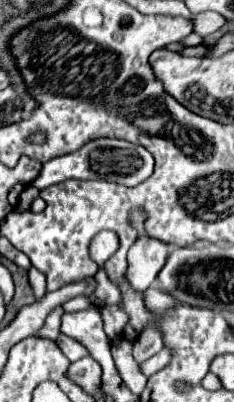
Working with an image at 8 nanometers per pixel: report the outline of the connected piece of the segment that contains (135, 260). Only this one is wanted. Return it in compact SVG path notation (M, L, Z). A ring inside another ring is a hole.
M139 231L137 241L131 245L127 253L127 271L125 271L127 283L141 293L147 287L151 287L157 273L165 265L169 251L171 247L167 243L161 243L159 239L145 235L145 231Z

